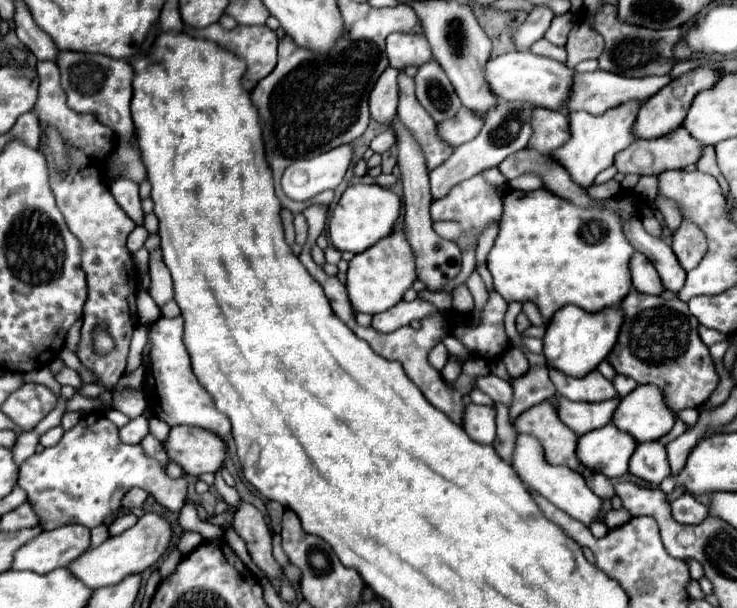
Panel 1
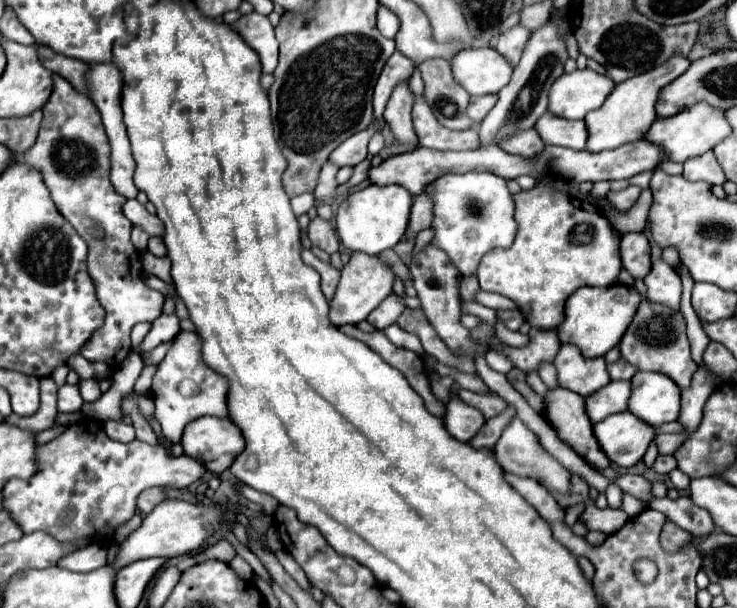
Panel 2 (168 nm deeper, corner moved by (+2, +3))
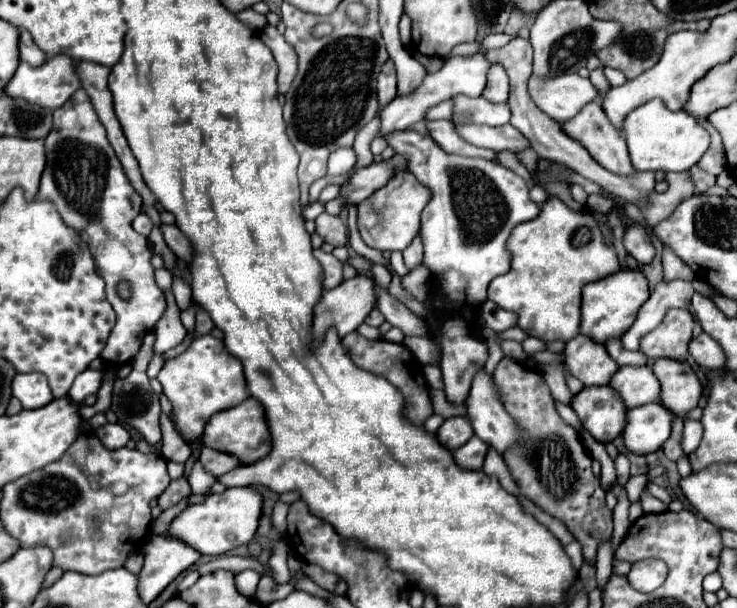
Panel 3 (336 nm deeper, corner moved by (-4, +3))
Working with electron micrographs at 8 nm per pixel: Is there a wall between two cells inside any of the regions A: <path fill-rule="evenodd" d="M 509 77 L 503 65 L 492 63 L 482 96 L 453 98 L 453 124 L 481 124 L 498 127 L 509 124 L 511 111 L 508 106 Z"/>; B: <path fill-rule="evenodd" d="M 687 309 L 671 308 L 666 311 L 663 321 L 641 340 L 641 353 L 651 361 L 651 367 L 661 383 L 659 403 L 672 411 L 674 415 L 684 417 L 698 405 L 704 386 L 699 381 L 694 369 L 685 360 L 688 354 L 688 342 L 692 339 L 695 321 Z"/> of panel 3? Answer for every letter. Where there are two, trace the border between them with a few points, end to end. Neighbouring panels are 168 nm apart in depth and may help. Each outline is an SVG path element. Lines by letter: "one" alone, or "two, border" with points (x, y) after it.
A: two, border (480, 96), (498, 103), (506, 102)
B: two, border (684, 360), (661, 356), (651, 362)

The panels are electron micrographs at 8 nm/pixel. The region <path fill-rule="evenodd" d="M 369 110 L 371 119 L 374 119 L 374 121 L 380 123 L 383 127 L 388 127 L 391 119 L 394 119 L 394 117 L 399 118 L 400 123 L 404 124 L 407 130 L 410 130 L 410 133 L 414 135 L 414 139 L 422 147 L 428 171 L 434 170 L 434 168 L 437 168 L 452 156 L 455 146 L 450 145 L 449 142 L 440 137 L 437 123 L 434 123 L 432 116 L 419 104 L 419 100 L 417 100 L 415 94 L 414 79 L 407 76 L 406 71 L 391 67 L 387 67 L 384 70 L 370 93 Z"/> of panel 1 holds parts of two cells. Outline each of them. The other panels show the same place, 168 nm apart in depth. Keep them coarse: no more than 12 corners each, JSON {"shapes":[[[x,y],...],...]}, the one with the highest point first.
{"shapes":[[[387,67],[369,96],[371,119],[388,127],[397,117],[398,75]],[[401,71],[397,117],[422,147],[428,171],[452,156]]]}

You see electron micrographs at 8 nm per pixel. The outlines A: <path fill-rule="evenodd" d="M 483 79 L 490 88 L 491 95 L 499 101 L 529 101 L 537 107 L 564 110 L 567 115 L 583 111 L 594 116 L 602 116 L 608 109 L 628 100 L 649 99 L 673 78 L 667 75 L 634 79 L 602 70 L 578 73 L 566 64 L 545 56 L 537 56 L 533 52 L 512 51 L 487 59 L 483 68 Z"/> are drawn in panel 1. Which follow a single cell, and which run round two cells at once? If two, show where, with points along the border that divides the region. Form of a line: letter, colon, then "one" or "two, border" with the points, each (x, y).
A: two, border (575, 72), (571, 83), (572, 91), (565, 100), (564, 109)

